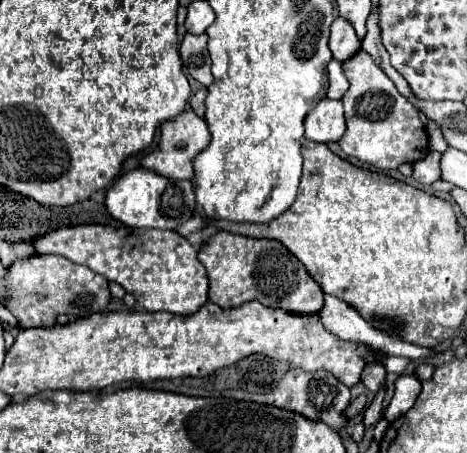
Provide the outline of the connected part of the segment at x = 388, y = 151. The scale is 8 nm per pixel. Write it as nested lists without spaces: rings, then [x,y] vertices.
[[[359,50],[353,58],[343,62],[349,90],[343,96],[347,132],[339,140],[341,150],[361,162],[381,170],[393,170],[401,164],[415,164],[429,152],[429,138],[419,118],[417,108],[395,88],[395,84],[375,66],[373,58]]]

